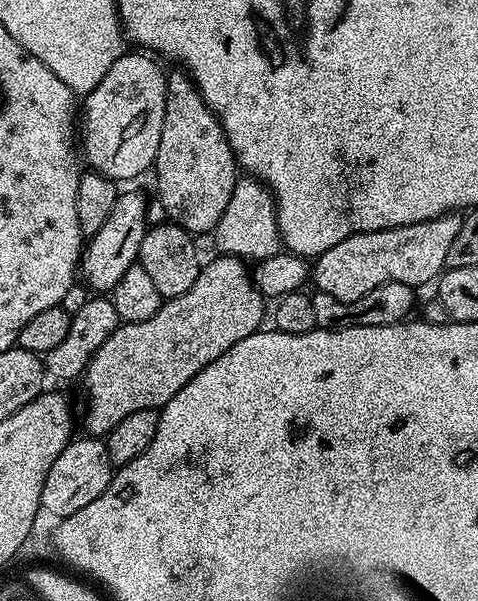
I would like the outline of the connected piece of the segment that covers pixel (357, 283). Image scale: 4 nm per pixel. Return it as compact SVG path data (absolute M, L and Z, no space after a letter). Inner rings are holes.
M450 213L415 225L355 233L339 241L339 245L331 245L327 253L316 256L311 267L312 286L331 293L331 297L339 297L339 301L359 301L359 297L379 289L379 285L406 283L417 289L420 283L432 284L446 270L447 253L459 234L461 220L460 214Z

